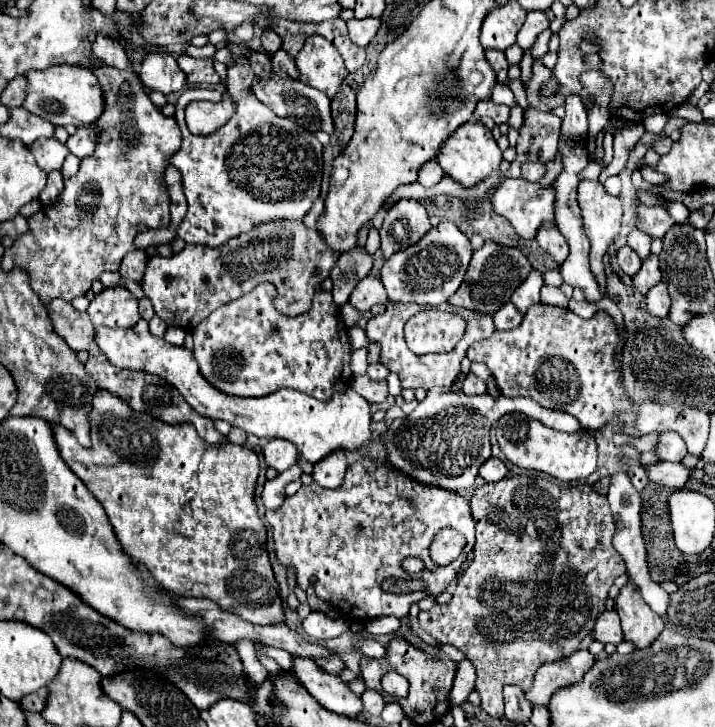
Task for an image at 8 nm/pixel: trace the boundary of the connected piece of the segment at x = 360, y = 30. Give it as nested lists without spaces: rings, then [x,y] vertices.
[[[364,18],[364,20],[348,20],[348,32],[350,32],[350,40],[362,48],[366,48],[372,38],[378,34],[380,30],[380,20],[378,18]]]

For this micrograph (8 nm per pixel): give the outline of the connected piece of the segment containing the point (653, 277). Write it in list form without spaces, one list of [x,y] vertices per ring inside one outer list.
[[[652,254],[648,260],[644,260],[640,272],[632,278],[634,280],[634,286],[638,292],[646,294],[652,286],[656,286],[660,280],[662,280],[662,274],[660,274],[660,266],[658,266],[658,256]]]

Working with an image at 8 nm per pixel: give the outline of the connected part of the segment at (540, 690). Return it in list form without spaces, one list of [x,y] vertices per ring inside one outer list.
[[[576,650],[558,662],[548,662],[538,668],[534,676],[534,686],[528,690],[528,700],[532,706],[548,706],[552,694],[560,688],[578,684],[584,678],[584,672],[592,668],[594,656],[588,650]]]

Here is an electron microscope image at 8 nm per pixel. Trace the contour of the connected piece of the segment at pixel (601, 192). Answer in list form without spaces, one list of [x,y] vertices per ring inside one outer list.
[[[582,180],[578,186],[578,206],[582,210],[582,218],[584,218],[584,234],[588,236],[592,250],[590,250],[590,266],[592,272],[596,274],[602,292],[606,292],[604,286],[604,266],[602,266],[602,256],[608,250],[610,242],[614,240],[614,236],[620,232],[620,220],[622,220],[622,202],[614,200],[614,196],[610,196],[604,188],[604,184],[600,184],[598,180]]]

